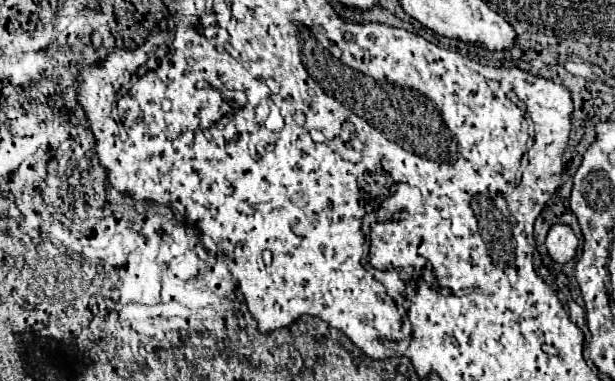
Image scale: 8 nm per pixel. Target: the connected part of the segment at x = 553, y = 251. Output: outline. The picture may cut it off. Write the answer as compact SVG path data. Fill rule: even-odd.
M555 224L549 234L547 234L547 252L549 256L559 262L559 264L565 264L569 262L575 254L577 254L577 246L579 246L579 240L577 236L573 234L571 226L565 226L565 224Z

